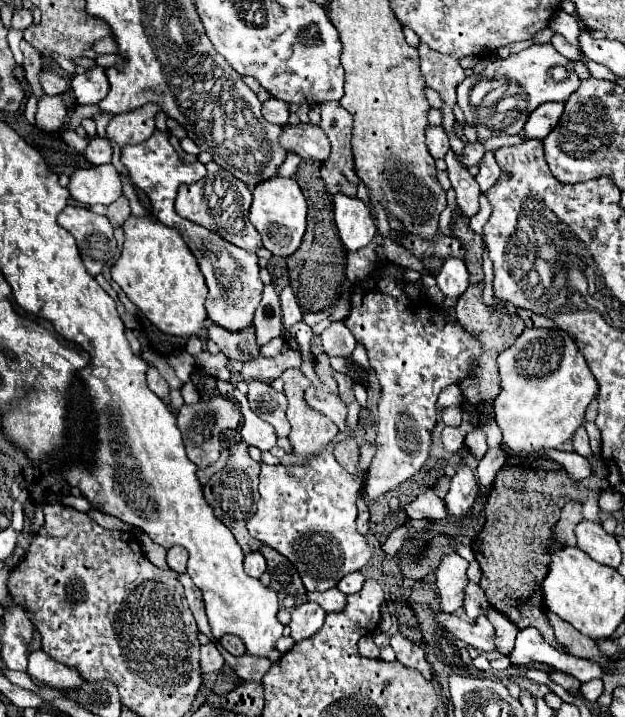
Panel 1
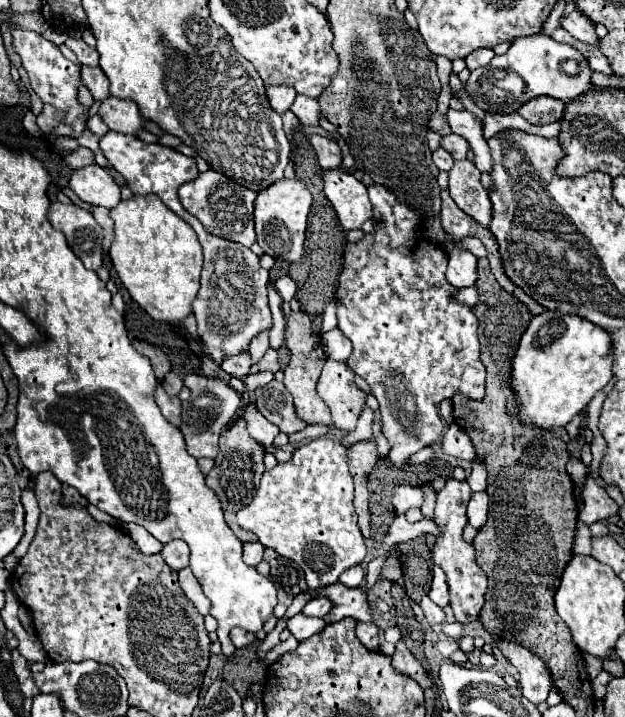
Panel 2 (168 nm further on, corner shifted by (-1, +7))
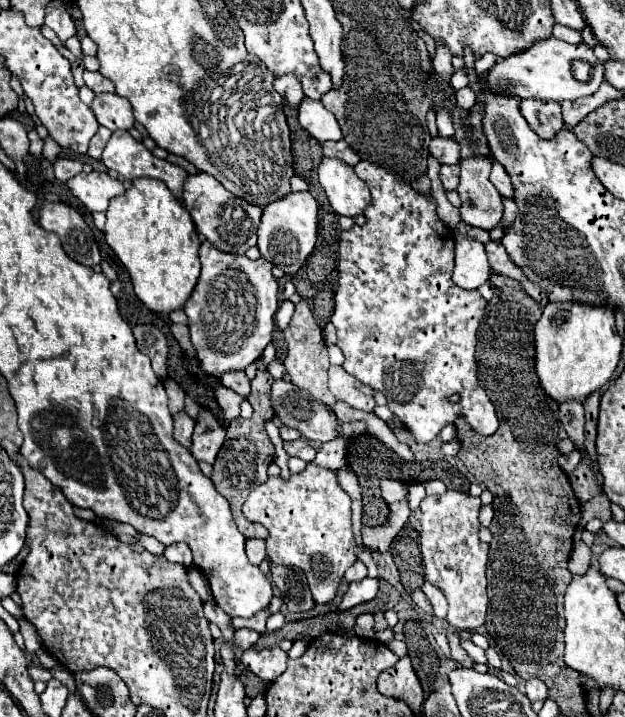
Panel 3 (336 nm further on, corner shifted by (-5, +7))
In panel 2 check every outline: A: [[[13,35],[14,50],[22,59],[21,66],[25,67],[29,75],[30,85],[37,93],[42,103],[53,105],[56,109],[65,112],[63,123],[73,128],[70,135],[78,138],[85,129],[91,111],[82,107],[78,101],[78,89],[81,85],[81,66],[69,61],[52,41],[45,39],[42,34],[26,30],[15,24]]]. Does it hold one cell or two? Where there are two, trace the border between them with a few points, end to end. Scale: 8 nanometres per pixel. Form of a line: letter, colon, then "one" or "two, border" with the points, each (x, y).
A: one

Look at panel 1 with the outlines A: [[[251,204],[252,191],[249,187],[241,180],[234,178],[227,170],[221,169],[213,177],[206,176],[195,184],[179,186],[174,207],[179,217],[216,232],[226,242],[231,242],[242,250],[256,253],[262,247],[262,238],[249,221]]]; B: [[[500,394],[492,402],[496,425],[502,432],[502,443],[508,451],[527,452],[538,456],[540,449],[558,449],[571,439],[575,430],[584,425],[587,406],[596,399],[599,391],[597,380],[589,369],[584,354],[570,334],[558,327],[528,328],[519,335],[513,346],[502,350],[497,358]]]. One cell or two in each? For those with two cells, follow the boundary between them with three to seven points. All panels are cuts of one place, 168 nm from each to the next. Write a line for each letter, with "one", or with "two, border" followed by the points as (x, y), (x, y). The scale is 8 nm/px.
A: one
B: one

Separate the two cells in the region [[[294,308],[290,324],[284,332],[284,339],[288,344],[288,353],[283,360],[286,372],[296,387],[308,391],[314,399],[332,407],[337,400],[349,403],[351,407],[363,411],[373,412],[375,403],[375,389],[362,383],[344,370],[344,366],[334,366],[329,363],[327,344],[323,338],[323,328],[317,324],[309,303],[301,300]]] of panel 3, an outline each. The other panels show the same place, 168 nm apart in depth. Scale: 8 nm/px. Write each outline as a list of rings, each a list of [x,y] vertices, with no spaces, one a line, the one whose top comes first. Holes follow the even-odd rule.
[[[301,300],[295,306],[292,320],[290,320],[288,328],[283,331],[284,339],[288,344],[288,353],[283,360],[284,367],[290,375],[293,385],[308,391],[314,399],[318,399],[318,402],[322,402],[331,408],[337,399],[331,395],[328,385],[330,363],[327,344],[323,338],[323,328],[315,321],[307,301]]]
[[[331,365],[328,368],[328,375],[330,392],[335,399],[345,401],[351,407],[363,412],[373,412],[377,407],[375,389],[347,373],[344,366]]]

